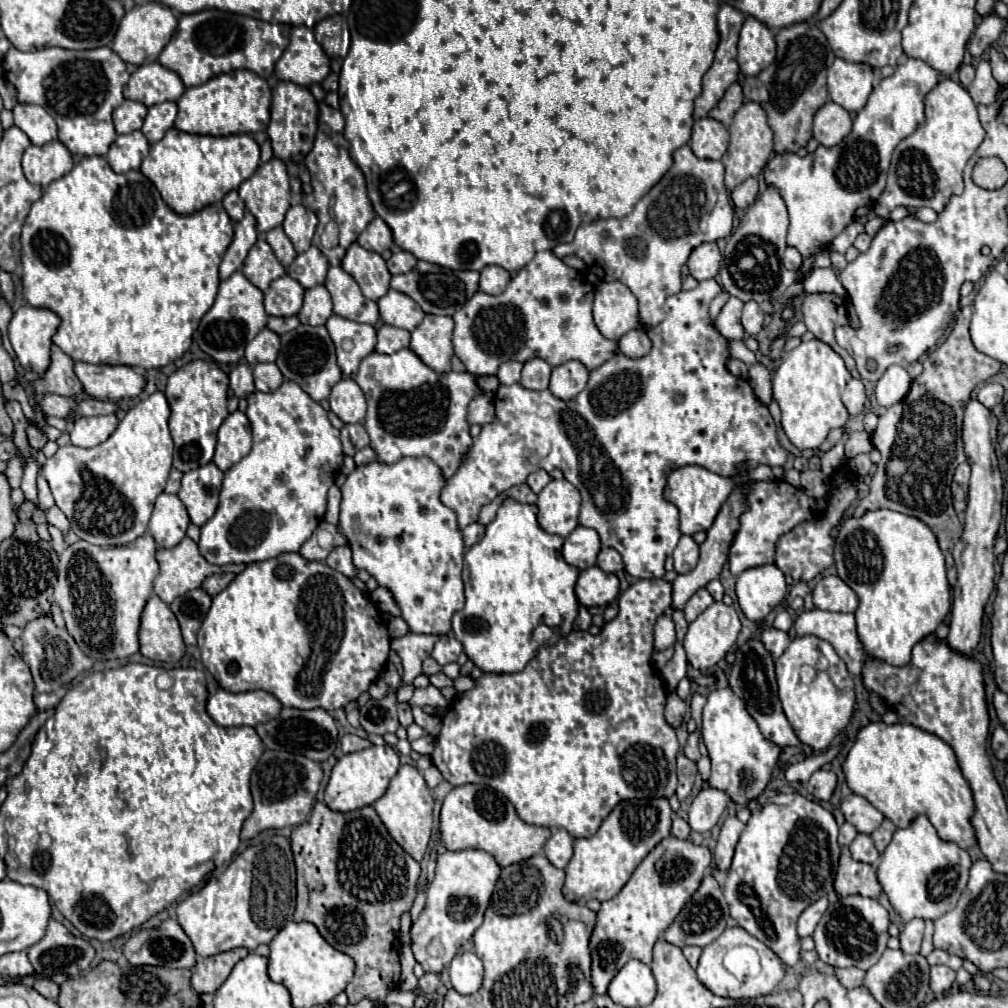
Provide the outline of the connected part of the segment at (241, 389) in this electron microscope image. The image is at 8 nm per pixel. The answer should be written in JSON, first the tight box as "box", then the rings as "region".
{"box":[230,363,254,397],"region":[[[238,363],[232,373],[230,373],[230,387],[236,397],[248,397],[254,393],[254,377],[252,377],[252,367],[248,363]]]}

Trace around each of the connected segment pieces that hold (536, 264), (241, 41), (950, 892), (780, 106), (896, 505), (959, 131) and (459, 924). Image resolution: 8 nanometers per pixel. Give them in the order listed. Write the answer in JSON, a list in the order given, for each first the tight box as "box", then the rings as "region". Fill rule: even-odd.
[{"box":[454,251,618,375],"region":[[[540,251],[522,271],[518,271],[504,293],[488,295],[478,291],[456,315],[454,315],[454,351],[456,357],[466,365],[466,369],[474,375],[496,375],[498,367],[506,361],[526,363],[528,359],[544,359],[552,367],[558,367],[566,361],[580,361],[588,371],[598,369],[606,363],[614,353],[618,353],[618,345],[612,339],[606,339],[592,317],[592,301],[594,301],[594,285],[586,279],[584,273],[568,267],[562,259],[558,259],[552,251]]]},{"box":[160,11,288,87],"region":[[[200,11],[182,15],[178,29],[166,49],[160,53],[160,63],[176,71],[186,87],[202,85],[208,79],[230,73],[234,69],[248,69],[268,79],[274,73],[274,63],[280,59],[288,45],[288,25],[274,25],[268,21],[256,21],[246,15],[234,15],[226,11]]]},{"box":[876,815,970,921],"region":[[[922,815],[908,829],[898,829],[894,833],[890,845],[880,855],[876,875],[892,909],[902,917],[902,921],[910,921],[914,917],[934,921],[950,911],[966,889],[970,865],[968,851],[956,843],[942,841],[930,821]]]},{"box":[744,21,834,153],"region":[[[814,21],[796,23],[776,33],[778,55],[774,63],[756,77],[746,77],[744,95],[746,99],[760,103],[768,115],[768,123],[774,131],[776,153],[796,153],[812,139],[812,117],[828,101],[826,91],[826,69],[834,61],[834,53],[816,27]]]},{"box":[854,307,1002,583],"region":[[[964,307],[956,317],[956,323],[948,339],[924,359],[924,371],[912,381],[908,395],[896,405],[888,407],[880,415],[878,427],[872,435],[874,447],[882,453],[878,471],[870,481],[868,497],[860,499],[854,509],[854,517],[874,509],[890,509],[926,523],[946,557],[948,583],[956,583],[956,567],[952,559],[952,547],[962,535],[960,519],[952,507],[950,483],[954,469],[966,461],[962,447],[962,415],[970,401],[972,389],[996,375],[1002,367],[1000,361],[976,351],[972,345],[970,327],[972,307]]]},{"box":[874,79,984,219],"region":[[[940,79],[926,97],[926,121],[894,149],[886,191],[874,205],[874,213],[886,219],[898,205],[906,209],[930,207],[940,213],[952,195],[962,193],[962,171],[982,139],[984,129],[968,91],[952,79]]]},{"box":[410,849,500,973],"region":[[[478,849],[446,851],[438,857],[434,881],[426,891],[426,905],[410,927],[410,941],[412,941],[410,947],[414,959],[422,965],[426,973],[440,973],[444,965],[460,951],[460,947],[482,925],[482,917],[490,903],[490,895],[494,891],[498,875],[500,875],[500,865],[486,851],[478,851]],[[434,943],[438,943],[442,951],[430,947]]]}]

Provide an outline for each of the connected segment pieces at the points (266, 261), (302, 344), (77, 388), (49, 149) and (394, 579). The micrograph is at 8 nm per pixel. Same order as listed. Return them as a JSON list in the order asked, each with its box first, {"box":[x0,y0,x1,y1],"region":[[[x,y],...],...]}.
[{"box":[242,237,286,291],"region":[[[260,237],[254,247],[250,249],[246,261],[244,261],[244,267],[242,267],[242,273],[246,275],[246,279],[256,285],[258,289],[266,291],[268,285],[282,277],[286,271],[284,267],[280,265],[280,261],[276,259],[276,255],[272,253],[270,245],[266,243],[264,237]]]},{"box":[276,325,342,401],"region":[[[298,325],[294,331],[282,335],[282,349],[276,359],[282,375],[294,383],[298,383],[314,401],[322,401],[330,395],[332,387],[342,379],[342,371],[336,363],[334,343],[326,331],[326,327]]]},{"box":[34,345,84,401],"region":[[[56,345],[52,347],[52,363],[48,371],[44,373],[42,379],[34,381],[34,387],[38,401],[44,393],[56,393],[66,397],[78,397],[84,393],[82,383],[74,373],[74,361]]]},{"box":[22,141,72,187],"region":[[[52,141],[42,147],[30,145],[22,157],[22,169],[26,179],[40,187],[46,187],[66,175],[72,165],[72,155],[60,141]]]},{"box":[338,457,464,635],"region":[[[402,457],[398,463],[392,463],[392,465],[386,465],[386,463],[380,463],[380,461],[374,461],[374,463],[368,463],[368,465],[360,465],[356,467],[348,477],[346,481],[342,483],[340,491],[342,491],[342,503],[340,503],[340,519],[338,519],[338,531],[348,539],[348,545],[352,549],[352,559],[354,559],[354,565],[360,567],[360,569],[366,569],[376,581],[380,587],[386,587],[398,609],[402,611],[402,619],[408,623],[410,627],[410,633],[428,633],[428,635],[446,635],[450,631],[450,623],[452,623],[452,615],[456,611],[460,611],[464,607],[464,583],[462,583],[462,559],[464,559],[464,539],[462,539],[462,529],[458,527],[458,519],[454,515],[454,509],[446,507],[442,501],[440,501],[440,491],[442,487],[446,485],[446,477],[442,475],[442,469],[432,461],[432,459],[426,459],[426,457]]]}]

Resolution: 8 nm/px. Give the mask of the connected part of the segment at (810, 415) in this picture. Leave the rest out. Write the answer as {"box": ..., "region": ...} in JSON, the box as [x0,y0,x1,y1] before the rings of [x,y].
{"box":[772,339,850,449],"region":[[[820,339],[802,341],[796,349],[782,357],[772,379],[774,399],[782,411],[782,427],[798,449],[816,449],[826,439],[830,429],[846,425],[850,415],[840,395],[846,387],[848,375],[844,359]]]}

